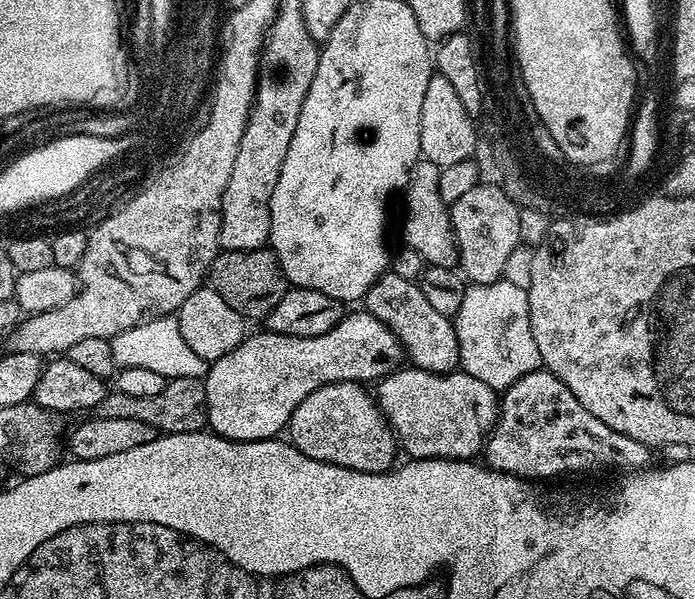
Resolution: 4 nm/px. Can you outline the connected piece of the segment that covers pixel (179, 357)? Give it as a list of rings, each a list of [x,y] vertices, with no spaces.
[[[175,315],[154,316],[143,320],[138,326],[130,326],[130,330],[122,330],[122,334],[111,337],[114,350],[114,362],[117,369],[139,366],[145,370],[154,370],[169,381],[178,378],[203,378],[207,376],[209,361],[198,358],[186,338],[182,338],[179,319]]]

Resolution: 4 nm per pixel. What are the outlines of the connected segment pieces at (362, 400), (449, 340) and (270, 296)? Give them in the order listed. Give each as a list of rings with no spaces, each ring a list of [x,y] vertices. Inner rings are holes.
[[[351,380],[324,384],[314,394],[298,402],[298,410],[290,418],[287,439],[302,450],[306,458],[342,466],[359,472],[387,472],[397,463],[398,441],[392,425],[363,383]]]
[[[389,270],[378,278],[378,282],[374,282],[374,286],[370,286],[362,304],[371,316],[378,318],[378,322],[382,322],[396,335],[411,367],[427,372],[454,372],[461,367],[453,321],[438,314],[438,310],[426,302],[426,294],[416,280],[408,280]]]
[[[268,246],[254,250],[217,252],[214,262],[208,268],[207,279],[210,281],[211,288],[218,294],[222,294],[222,299],[229,306],[234,306],[234,310],[238,310],[238,314],[248,322],[263,321],[267,318],[270,310],[274,310],[278,302],[282,302],[290,287],[278,258]]]

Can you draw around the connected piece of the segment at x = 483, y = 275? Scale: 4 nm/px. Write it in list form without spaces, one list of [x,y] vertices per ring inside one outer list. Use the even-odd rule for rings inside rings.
[[[479,183],[474,190],[462,194],[458,202],[450,205],[450,211],[459,271],[473,284],[494,283],[501,279],[506,270],[506,260],[521,245],[515,237],[511,204],[495,189]]]

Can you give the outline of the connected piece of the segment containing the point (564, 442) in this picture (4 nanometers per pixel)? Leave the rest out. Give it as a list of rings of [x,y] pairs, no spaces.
[[[537,370],[520,377],[518,381],[502,392],[500,417],[496,419],[492,435],[489,436],[487,444],[484,445],[482,460],[487,467],[493,468],[495,472],[504,472],[508,476],[523,476],[524,479],[533,482],[548,482],[551,481],[548,480],[551,476],[560,476],[563,472],[600,472],[603,468],[643,470],[653,463],[652,456],[654,456],[653,449],[648,448],[642,442],[634,442],[634,438],[626,438],[626,434],[618,434],[618,430],[610,430],[610,426],[606,426],[606,422],[594,418],[594,414],[590,414],[590,410],[586,410],[586,406],[582,406],[582,402],[578,402],[578,398],[574,398],[574,394],[570,394],[570,390],[566,390],[564,383],[558,378],[554,378],[554,374],[550,374],[547,370]]]

